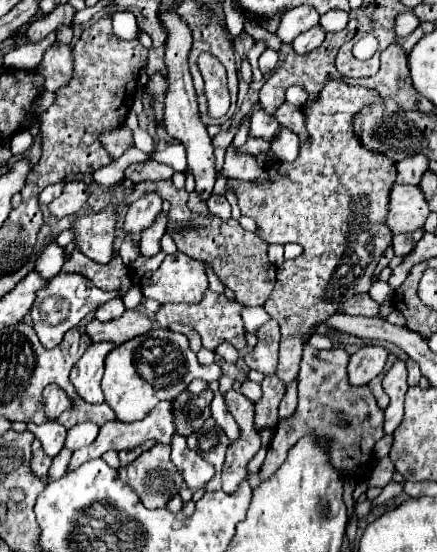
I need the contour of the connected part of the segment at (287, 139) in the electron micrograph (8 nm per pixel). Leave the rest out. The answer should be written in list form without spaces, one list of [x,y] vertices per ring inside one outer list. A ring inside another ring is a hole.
[[[282,128],[278,134],[278,140],[272,142],[272,150],[276,152],[280,162],[294,162],[300,152],[300,140],[292,130]]]

